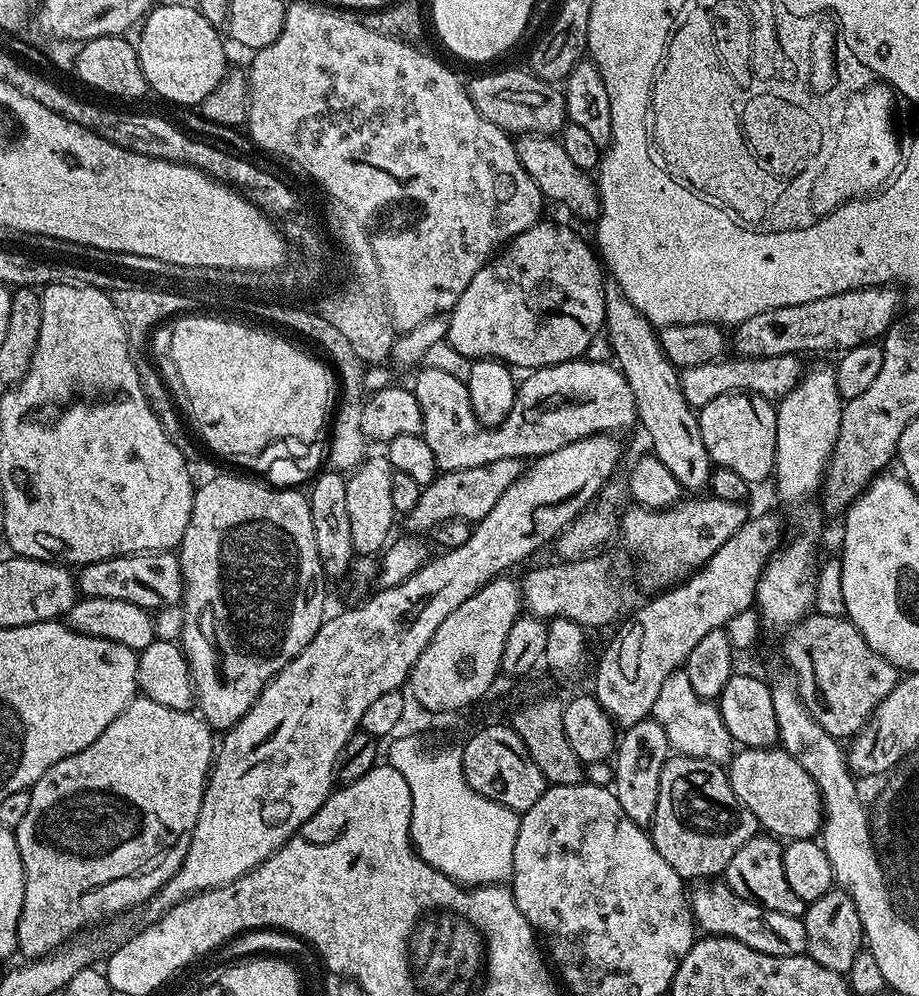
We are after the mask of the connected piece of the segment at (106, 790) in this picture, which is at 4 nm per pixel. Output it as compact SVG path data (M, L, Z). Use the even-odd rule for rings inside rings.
M140 694L128 703L126 710L122 710L118 718L114 718L114 722L110 722L110 726L106 726L106 730L102 730L102 734L98 734L98 738L94 738L94 742L90 742L90 746L86 746L86 750L78 754L70 754L62 758L62 762L54 762L54 766L50 766L50 770L46 770L46 774L38 778L36 785L30 789L32 793L30 810L26 810L26 818L22 818L22 822L18 822L18 826L14 829L18 854L22 854L26 882L22 918L18 922L18 952L21 957L24 955L24 958L43 958L49 952L65 947L69 940L89 926L111 921L115 917L112 916L115 912L128 912L136 907L139 909L147 904L148 899L179 870L192 841L192 831L198 822L204 787L208 785L208 777L214 763L212 736L214 736L213 729L209 728L207 722L199 715L191 711L170 710L170 706L158 706L158 702L148 700Z

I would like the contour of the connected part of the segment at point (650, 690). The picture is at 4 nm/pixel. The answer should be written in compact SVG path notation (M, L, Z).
M753 515L749 520L744 523L738 530L738 534L734 534L734 538L729 538L727 542L722 542L722 546L718 546L718 550L712 555L712 557L702 565L701 568L696 569L691 576L686 580L680 581L679 584L661 591L659 594L653 595L652 600L645 599L643 603L637 607L636 611L632 613L631 617L625 619L623 623L619 625L620 633L613 638L608 644L608 649L604 652L604 657L600 660L600 665L596 668L596 689L594 689L594 695L596 701L602 706L604 713L612 719L613 724L619 726L621 729L634 726L634 722L642 722L649 719L652 714L652 707L654 702L658 698L658 690L662 690L662 682L674 672L681 671L684 663L690 658L690 650L694 650L694 646L698 646L698 642L706 634L710 634L710 630L718 630L728 625L730 620L735 615L742 614L743 611L751 609L756 599L756 587L758 586L758 578L762 574L762 570L767 566L768 559L776 553L777 548L782 543L782 532L780 536L780 520L776 516L756 516Z

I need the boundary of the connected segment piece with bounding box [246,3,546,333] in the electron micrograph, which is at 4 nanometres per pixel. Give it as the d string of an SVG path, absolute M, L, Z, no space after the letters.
M289 3L284 9L284 25L282 26L282 34L278 34L278 38L274 38L274 42L270 42L270 46L255 49L252 65L246 68L248 77L248 122L246 131L252 135L252 140L264 152L277 152L280 156L289 156L294 163L300 164L300 168L308 176L313 176L317 180L319 187L330 188L332 193L340 197L344 204L351 205L351 209L355 209L364 220L368 220L369 228L377 233L376 251L379 252L382 266L384 267L384 287L387 289L387 305L391 313L391 321L393 329L399 330L401 333L414 330L416 326L421 326L428 319L443 317L445 314L451 313L452 307L458 302L458 298L462 298L462 290L466 290L466 286L470 286L470 278L474 278L474 274L478 274L478 270L482 270L482 266L487 264L497 252L501 251L502 246L507 245L508 241L513 240L518 234L522 234L526 230L530 230L530 226L541 223L542 216L540 211L546 207L544 196L538 190L538 186L534 186L534 178L530 178L530 174L526 174L526 170L522 166L522 162L516 153L516 146L513 137L507 132L503 132L498 126L494 126L494 122L490 122L490 118L482 118L482 114L478 114L478 110L474 106L474 102L468 93L467 83L462 79L459 80L446 65L440 60L435 60L428 52L419 52L421 49L414 44L407 44L401 40L394 38L386 38L383 34L377 34L374 30L369 30L366 26L362 26L362 22L355 16L343 16L340 12L331 12L328 8L319 8L316 4L291 4Z

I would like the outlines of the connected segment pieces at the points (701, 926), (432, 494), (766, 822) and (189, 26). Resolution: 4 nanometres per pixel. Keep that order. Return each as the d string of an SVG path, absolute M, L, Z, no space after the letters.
M704 882L693 888L696 889L690 892L692 918L701 933L729 936L762 954L803 956L807 953L806 926L801 917L778 914L778 910L766 910L746 898L738 898L723 882Z
M498 458L498 462L486 462L486 466L474 466L457 472L440 472L431 484L423 485L418 506L406 514L407 531L412 534L428 534L447 520L475 522L486 518L498 498L514 486L514 482L526 467L525 461L514 458Z
M740 748L726 771L734 794L754 814L765 833L785 841L810 840L819 833L824 823L824 805L820 803L818 786L783 748Z
M161 3L161 8L153 7L144 17L140 30L140 44L138 40L135 49L142 74L149 89L172 104L199 106L229 71L221 33L190 6Z

